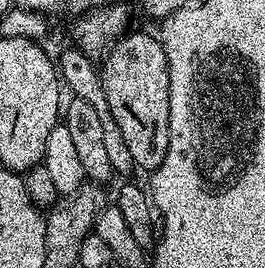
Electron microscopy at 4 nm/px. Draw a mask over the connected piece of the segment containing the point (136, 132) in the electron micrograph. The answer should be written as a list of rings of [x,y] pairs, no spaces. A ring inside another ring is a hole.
[[[133,32],[123,37],[106,54],[105,65],[102,63],[99,71],[101,85],[107,94],[107,106],[111,106],[111,114],[119,125],[119,134],[123,134],[123,142],[127,142],[127,150],[131,150],[134,165],[146,170],[159,167],[163,158],[167,158],[169,145],[169,67],[160,39],[156,35],[148,36],[145,32]]]

